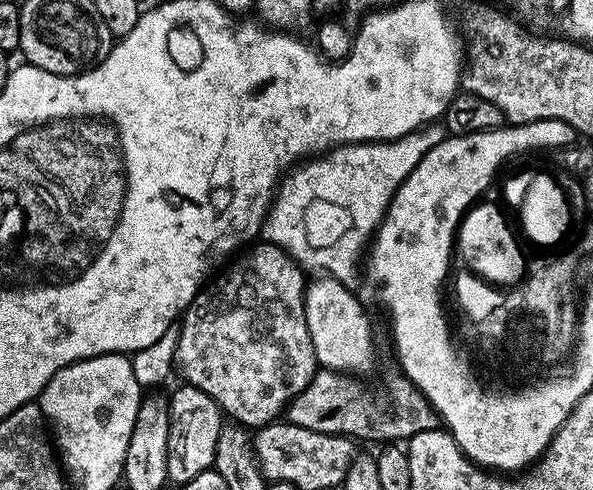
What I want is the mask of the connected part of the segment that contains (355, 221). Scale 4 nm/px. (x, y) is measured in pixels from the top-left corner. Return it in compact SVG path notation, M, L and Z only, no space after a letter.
M424 128L395 142L361 142L354 146L341 146L326 156L316 157L292 169L282 179L271 212L263 224L262 237L270 245L280 246L308 275L330 276L344 284L351 284L358 274L360 277L359 257L362 254L364 257L365 247L383 225L395 193L403 187L403 181L418 168L421 160L425 160L428 152L444 141L444 131L435 129L439 128Z

